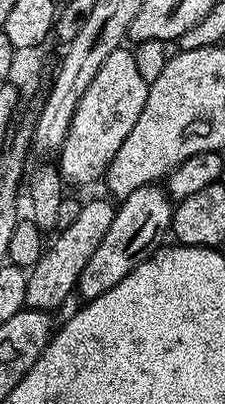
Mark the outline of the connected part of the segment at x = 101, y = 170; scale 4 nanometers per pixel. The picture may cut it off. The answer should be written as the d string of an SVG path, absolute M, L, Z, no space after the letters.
M131 48L116 49L110 59L102 63L98 75L94 75L94 83L90 83L86 95L82 95L82 103L78 103L68 138L58 154L61 178L69 186L92 185L107 174L114 155L118 155L118 147L122 147L126 135L130 135L134 123L138 123L142 107L146 107L149 84L142 79Z

